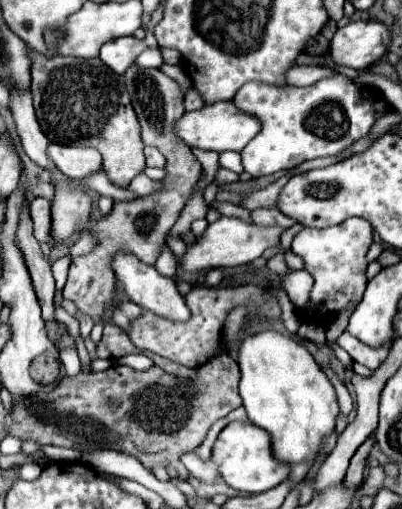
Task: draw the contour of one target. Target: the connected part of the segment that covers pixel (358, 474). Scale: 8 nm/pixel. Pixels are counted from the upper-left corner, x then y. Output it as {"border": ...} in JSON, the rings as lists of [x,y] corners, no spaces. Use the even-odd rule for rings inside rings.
{"border":[[[370,435],[370,437],[358,447],[358,451],[354,453],[354,457],[352,457],[352,461],[350,461],[346,479],[344,479],[346,485],[360,485],[360,483],[362,483],[362,479],[364,479],[364,469],[366,469],[366,459],[368,459],[368,455],[370,455],[374,443],[376,443],[376,437]]]}

